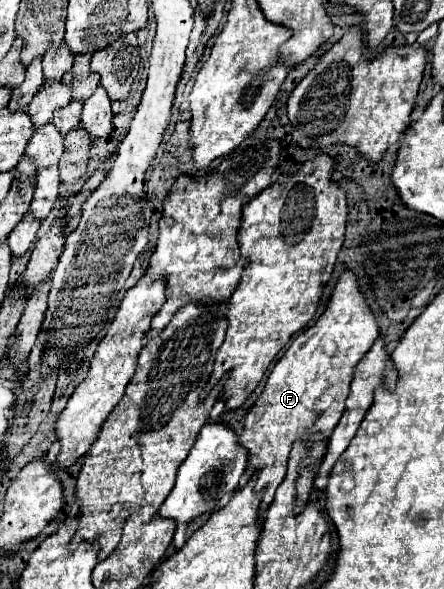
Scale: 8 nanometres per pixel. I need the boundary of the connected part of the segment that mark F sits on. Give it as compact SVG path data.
M353 270L341 272L325 312L277 360L261 396L245 418L241 444L249 450L249 468L257 472L257 492L263 490L261 512L273 502L275 490L285 478L291 444L311 432L331 436L345 410L355 366L369 352L377 336L379 322L361 292L359 278Z

